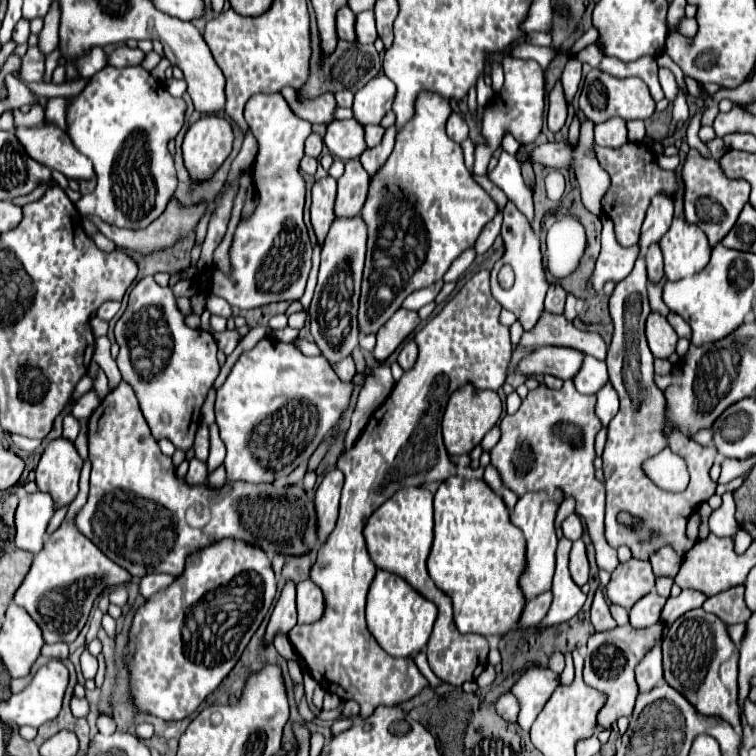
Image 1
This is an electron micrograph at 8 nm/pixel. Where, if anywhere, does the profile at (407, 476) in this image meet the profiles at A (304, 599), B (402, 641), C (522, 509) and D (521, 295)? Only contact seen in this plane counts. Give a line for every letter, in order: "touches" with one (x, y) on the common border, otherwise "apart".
A: touches (323, 604)
B: touches (371, 632)
C: apart
D: touches (491, 292)

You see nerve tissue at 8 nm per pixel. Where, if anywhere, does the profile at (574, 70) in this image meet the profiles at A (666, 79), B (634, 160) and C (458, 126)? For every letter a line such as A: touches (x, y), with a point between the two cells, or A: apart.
A: apart
B: apart
C: apart

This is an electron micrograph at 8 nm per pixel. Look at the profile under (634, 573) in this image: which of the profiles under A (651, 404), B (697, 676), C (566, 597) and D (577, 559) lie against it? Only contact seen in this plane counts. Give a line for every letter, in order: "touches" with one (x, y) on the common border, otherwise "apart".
A: touches (640, 559)
B: apart
C: apart
D: apart

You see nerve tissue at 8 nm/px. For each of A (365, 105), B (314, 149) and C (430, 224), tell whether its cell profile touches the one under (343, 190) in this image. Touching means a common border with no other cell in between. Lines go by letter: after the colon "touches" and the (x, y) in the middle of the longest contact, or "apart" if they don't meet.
A: apart
B: apart
C: touches (366, 197)

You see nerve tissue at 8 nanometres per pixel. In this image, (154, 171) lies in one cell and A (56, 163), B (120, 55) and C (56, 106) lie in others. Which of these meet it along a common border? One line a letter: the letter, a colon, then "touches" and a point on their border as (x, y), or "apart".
A: touches (81, 152)
B: touches (123, 66)
C: touches (65, 114)

